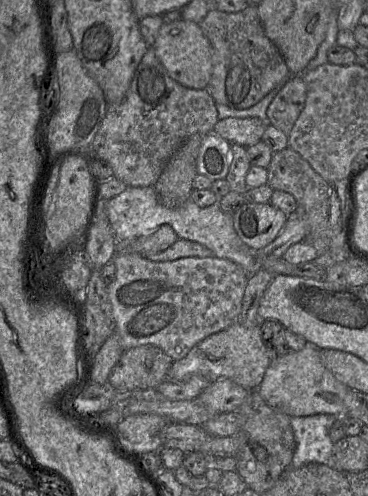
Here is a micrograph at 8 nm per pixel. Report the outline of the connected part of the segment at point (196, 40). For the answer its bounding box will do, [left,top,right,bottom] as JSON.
[152,19,212,89]

